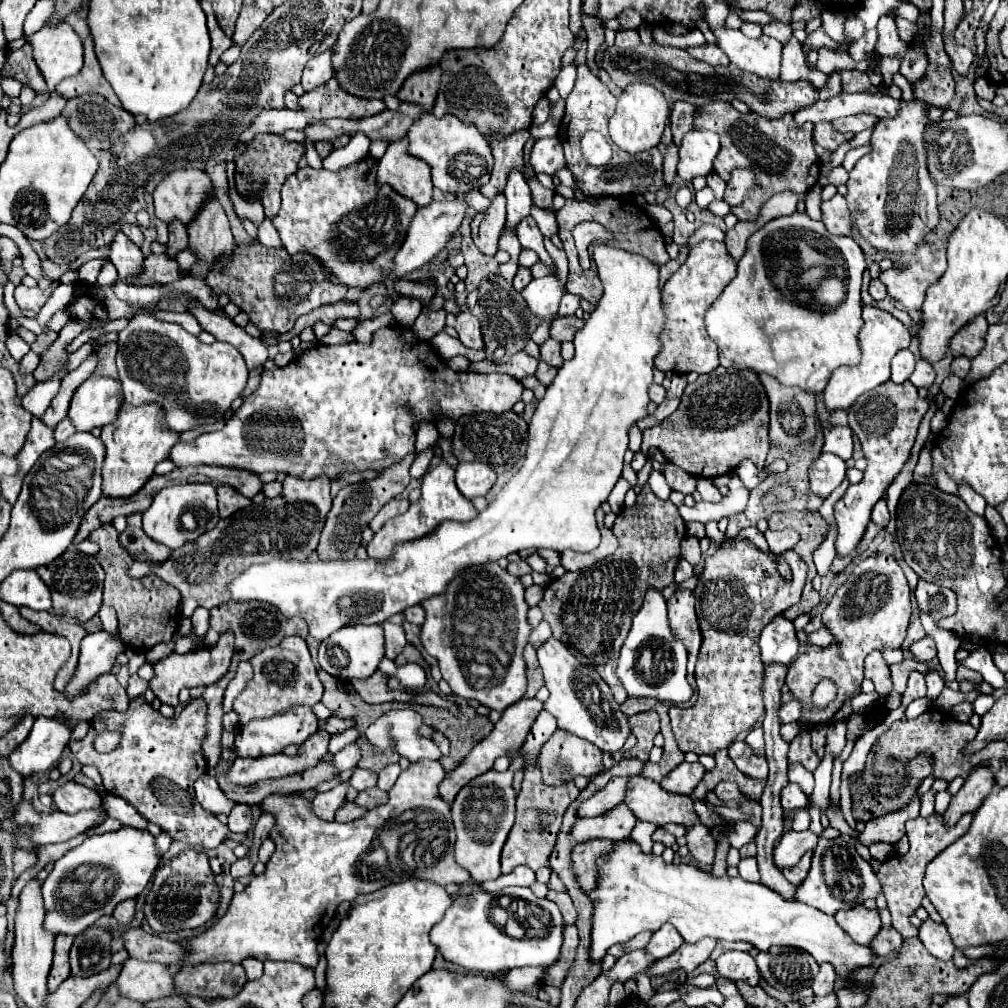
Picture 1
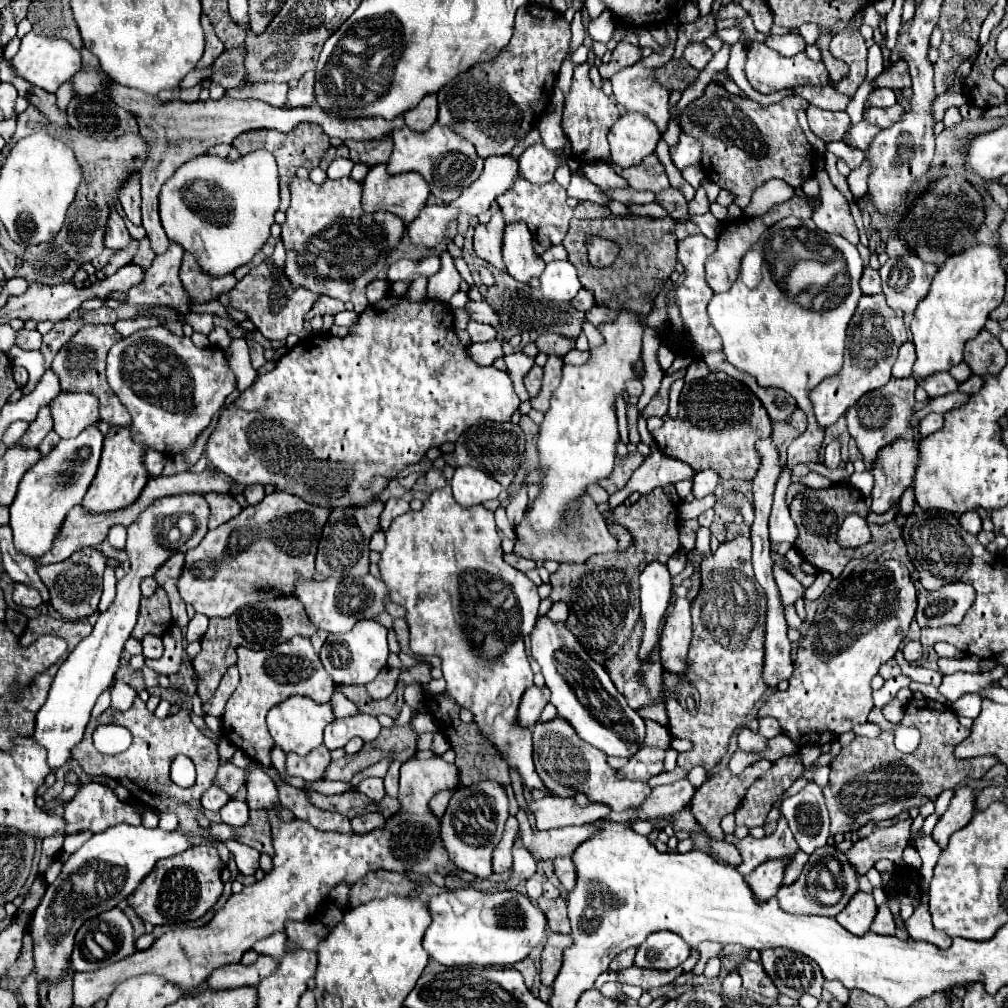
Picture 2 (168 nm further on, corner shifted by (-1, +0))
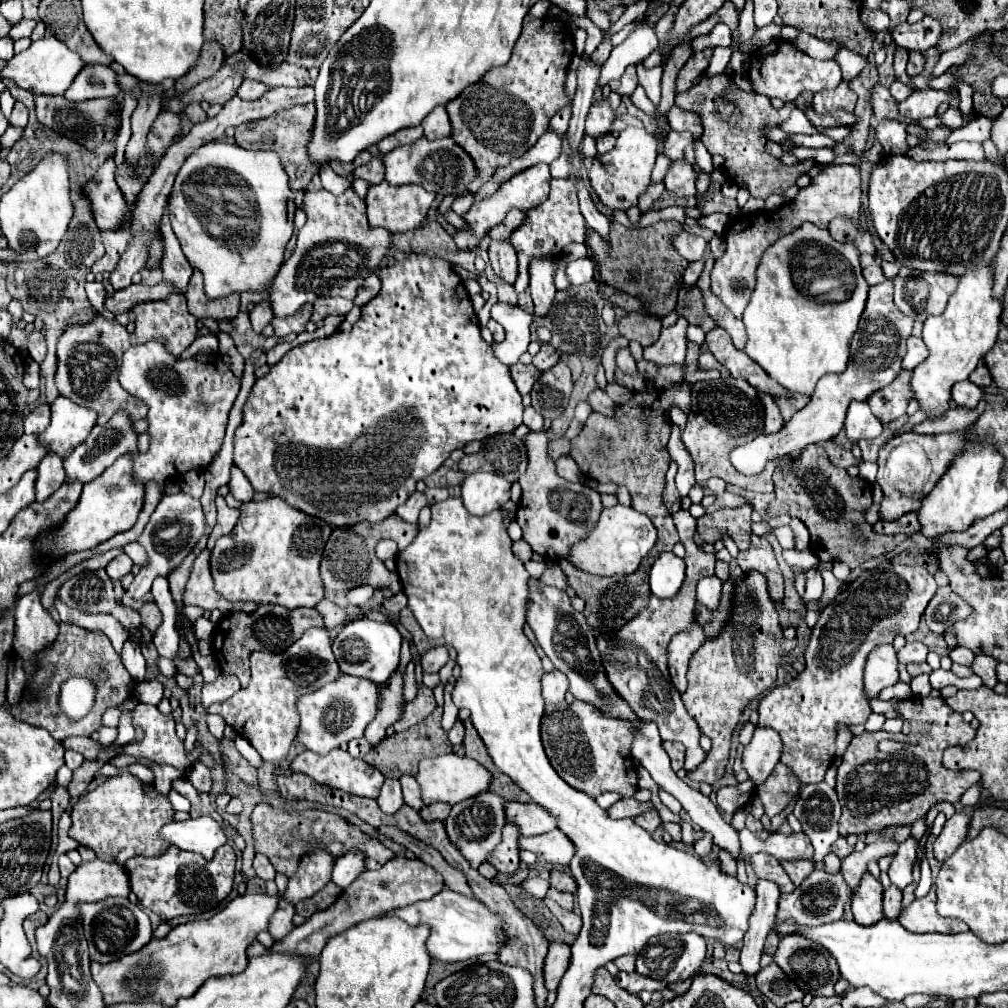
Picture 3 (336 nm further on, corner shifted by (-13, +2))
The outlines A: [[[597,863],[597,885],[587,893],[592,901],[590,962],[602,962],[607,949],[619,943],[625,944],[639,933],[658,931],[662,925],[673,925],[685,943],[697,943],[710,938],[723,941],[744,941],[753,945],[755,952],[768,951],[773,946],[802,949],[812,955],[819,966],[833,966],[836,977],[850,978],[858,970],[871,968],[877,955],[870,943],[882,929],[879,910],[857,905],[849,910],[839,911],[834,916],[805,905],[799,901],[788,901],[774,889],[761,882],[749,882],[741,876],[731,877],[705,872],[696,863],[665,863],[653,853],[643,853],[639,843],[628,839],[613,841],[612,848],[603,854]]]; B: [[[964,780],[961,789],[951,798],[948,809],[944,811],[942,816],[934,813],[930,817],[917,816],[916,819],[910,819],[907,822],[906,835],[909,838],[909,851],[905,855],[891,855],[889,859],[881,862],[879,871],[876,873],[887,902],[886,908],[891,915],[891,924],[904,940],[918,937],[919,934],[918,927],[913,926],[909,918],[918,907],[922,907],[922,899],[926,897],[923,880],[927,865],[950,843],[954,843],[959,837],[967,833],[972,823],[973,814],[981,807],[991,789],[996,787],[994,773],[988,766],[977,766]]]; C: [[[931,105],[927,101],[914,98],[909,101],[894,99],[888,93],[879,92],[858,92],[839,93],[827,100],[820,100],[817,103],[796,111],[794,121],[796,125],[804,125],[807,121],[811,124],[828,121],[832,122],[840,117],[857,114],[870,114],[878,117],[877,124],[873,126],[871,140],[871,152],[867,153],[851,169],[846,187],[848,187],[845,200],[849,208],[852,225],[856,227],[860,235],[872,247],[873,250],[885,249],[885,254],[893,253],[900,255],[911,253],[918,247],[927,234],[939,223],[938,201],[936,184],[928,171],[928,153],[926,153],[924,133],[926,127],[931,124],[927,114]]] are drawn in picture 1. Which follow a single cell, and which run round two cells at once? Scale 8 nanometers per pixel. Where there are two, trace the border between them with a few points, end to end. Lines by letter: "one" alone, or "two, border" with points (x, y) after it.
A: two, border (834, 916), (834, 920), (857, 943), (868, 945)
B: two, border (972, 814), (966, 812), (951, 827), (948, 827), (943, 822), (942, 816)
C: two, border (900, 101), (895, 115), (878, 119)

